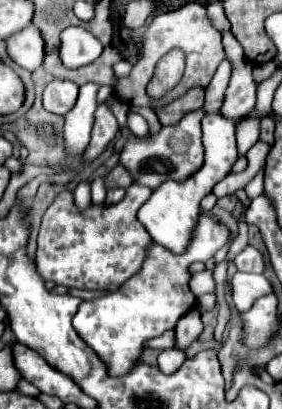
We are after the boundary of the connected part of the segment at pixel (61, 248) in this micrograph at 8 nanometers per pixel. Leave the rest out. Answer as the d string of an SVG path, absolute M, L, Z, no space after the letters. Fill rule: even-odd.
M129 186L125 198L115 206L89 206L79 212L71 202L71 192L61 192L43 214L37 238L37 272L43 280L53 280L59 286L81 290L109 290L115 292L129 276L133 276L143 262L145 248L151 236L137 220L139 206L149 198L151 190L145 186Z

